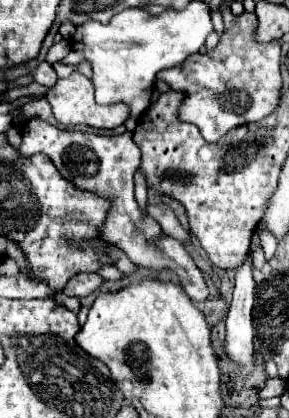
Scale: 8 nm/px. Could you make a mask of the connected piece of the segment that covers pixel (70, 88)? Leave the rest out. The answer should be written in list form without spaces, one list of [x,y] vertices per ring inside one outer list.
[[[73,72],[69,78],[57,80],[45,98],[49,100],[57,122],[61,122],[63,126],[83,124],[83,126],[91,126],[91,128],[117,128],[129,118],[129,108],[125,104],[97,106],[95,98],[93,98],[93,82],[77,72]]]

